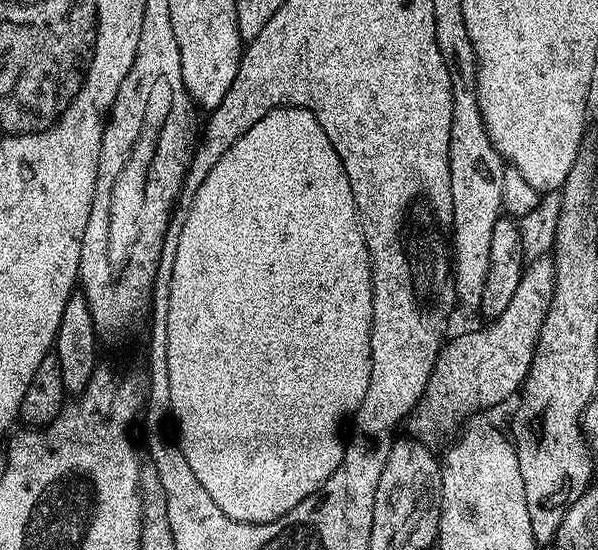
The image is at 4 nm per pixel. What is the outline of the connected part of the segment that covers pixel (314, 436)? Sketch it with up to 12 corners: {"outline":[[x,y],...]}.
{"outline":[[295,105],[208,171],[172,263],[176,440],[283,517],[368,391],[366,230]]}

